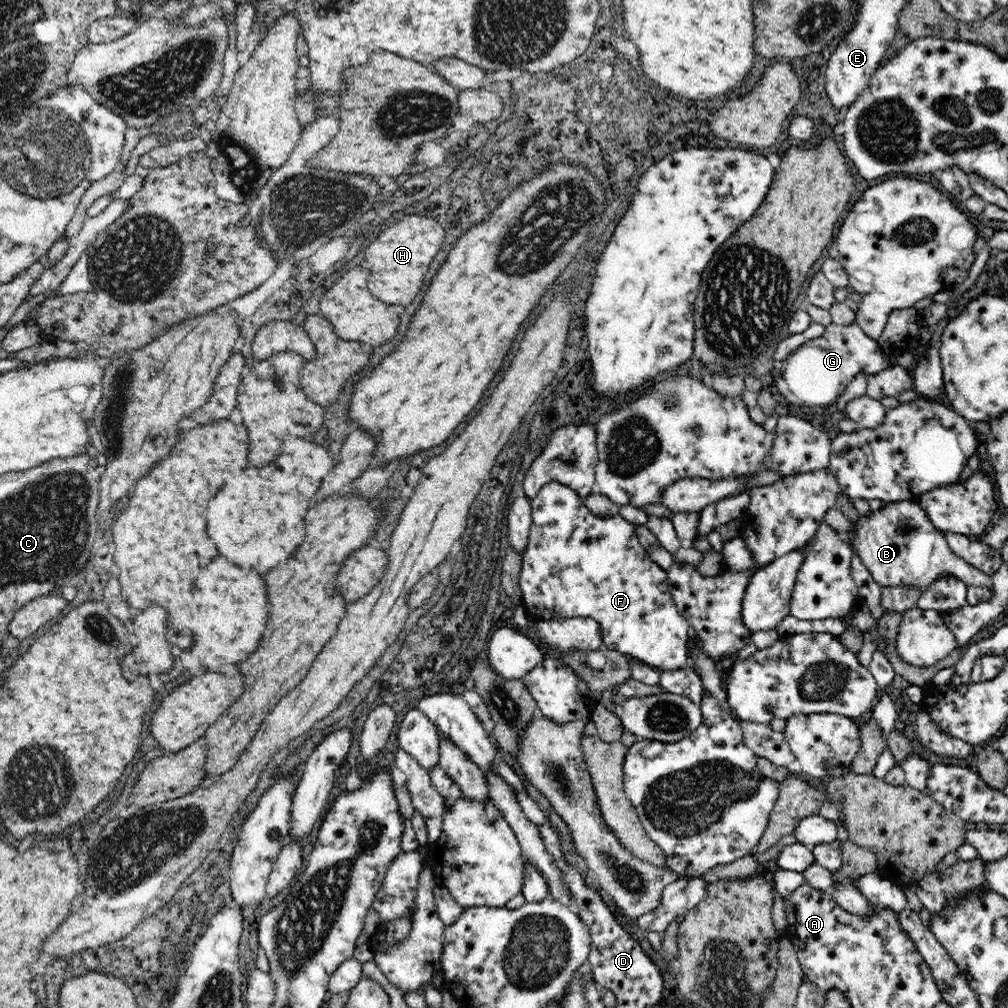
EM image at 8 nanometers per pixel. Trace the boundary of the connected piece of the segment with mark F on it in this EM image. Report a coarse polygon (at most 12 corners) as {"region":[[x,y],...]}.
{"region":[[548,482],[520,589],[534,620],[689,668],[689,623],[634,525]]}

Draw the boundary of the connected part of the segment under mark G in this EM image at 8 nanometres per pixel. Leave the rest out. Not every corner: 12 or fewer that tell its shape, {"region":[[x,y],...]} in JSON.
{"region":[[855,322],[783,360],[789,403],[829,405],[856,374],[892,366]]}

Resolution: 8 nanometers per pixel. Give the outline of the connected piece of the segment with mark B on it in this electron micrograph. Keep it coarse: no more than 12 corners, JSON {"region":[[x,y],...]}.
{"region":[[915,498],[860,515],[846,539],[881,588],[940,578],[993,590]]}

